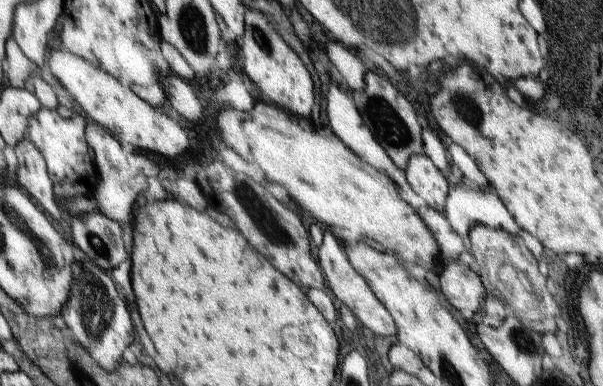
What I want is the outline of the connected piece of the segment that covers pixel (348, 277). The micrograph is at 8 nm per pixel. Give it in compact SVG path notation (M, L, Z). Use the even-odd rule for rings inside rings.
M324 230L323 243L315 248L316 260L323 271L327 289L331 289L334 295L344 305L347 305L357 320L366 327L370 333L374 333L381 338L397 337L398 328L393 315L382 305L382 302L374 295L366 280L352 267L347 253L342 245L342 241L332 230Z

